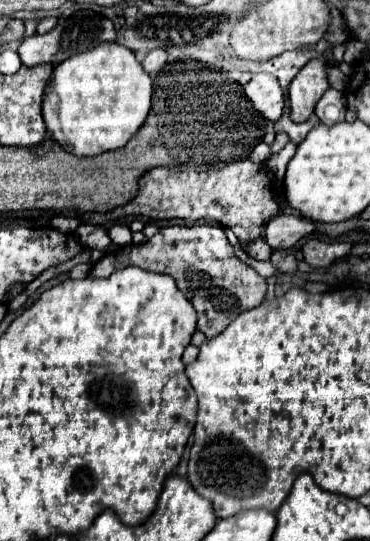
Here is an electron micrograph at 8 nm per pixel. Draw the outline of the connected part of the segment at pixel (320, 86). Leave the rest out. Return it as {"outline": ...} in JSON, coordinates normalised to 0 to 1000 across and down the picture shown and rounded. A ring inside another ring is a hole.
{"outline":[[[859,107],[838,111],[784,152],[784,218],[795,226],[827,226],[886,163],[881,115]]]}

